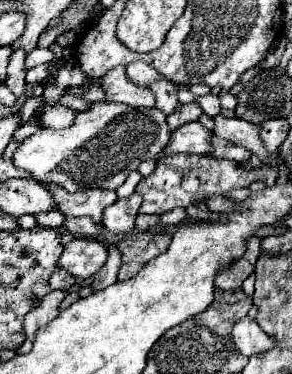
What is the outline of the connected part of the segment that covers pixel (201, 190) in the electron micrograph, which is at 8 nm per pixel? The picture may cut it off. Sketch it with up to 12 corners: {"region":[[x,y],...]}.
{"region":[[164,156],[142,178],[140,214],[162,216],[214,194],[272,186],[276,168]]}

